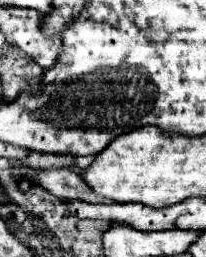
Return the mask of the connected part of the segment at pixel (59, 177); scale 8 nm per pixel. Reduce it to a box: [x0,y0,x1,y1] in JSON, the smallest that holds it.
[29,171,113,203]

